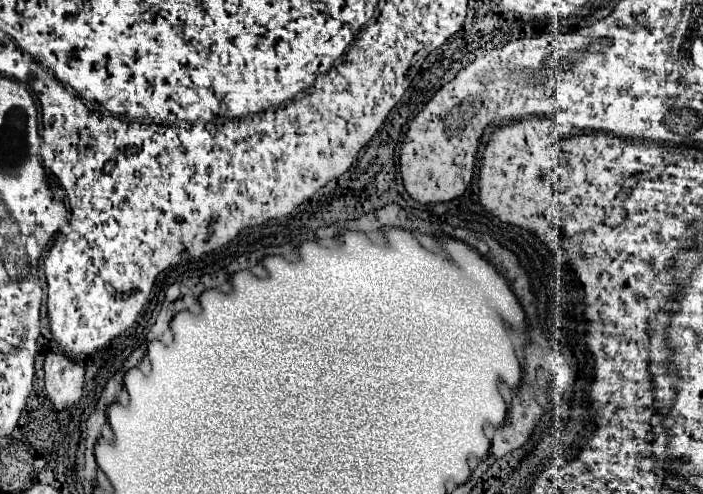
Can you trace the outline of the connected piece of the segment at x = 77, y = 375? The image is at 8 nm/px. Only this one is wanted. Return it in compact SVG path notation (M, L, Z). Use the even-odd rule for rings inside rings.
M49 351L45 359L45 389L57 411L79 403L83 393L83 367L63 357L59 351Z

